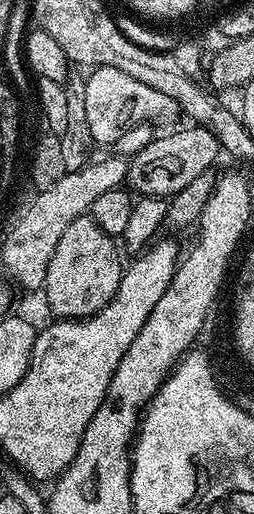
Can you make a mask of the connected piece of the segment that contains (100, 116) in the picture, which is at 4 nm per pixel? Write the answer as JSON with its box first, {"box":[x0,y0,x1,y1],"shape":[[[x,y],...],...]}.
{"box":[84,66,182,145],"shape":[[[115,66],[94,68],[84,77],[85,105],[87,106],[87,126],[91,130],[94,145],[116,145],[117,139],[127,130],[138,126],[158,126],[169,124],[176,116],[182,115],[181,107],[175,98],[167,98],[160,90],[151,90],[144,82],[123,74],[123,70],[115,70]]]}

